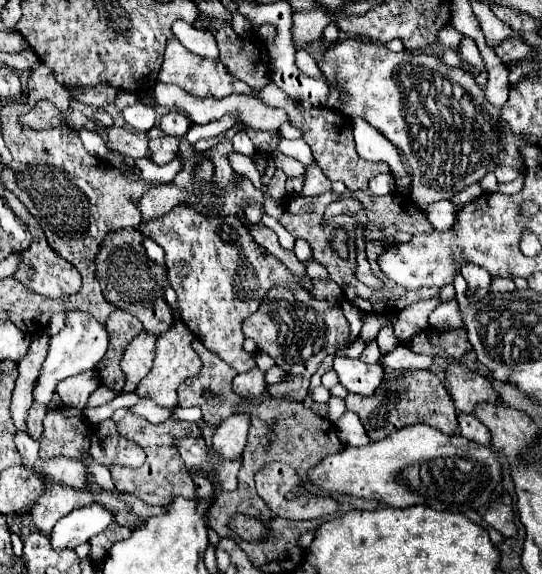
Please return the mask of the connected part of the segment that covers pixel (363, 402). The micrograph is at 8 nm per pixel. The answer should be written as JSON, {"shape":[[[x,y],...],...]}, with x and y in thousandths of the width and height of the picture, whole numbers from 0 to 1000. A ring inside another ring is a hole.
{"shape":[[[708,643],[708,646],[712,646],[712,664],[705,667],[705,674],[694,678],[694,685],[686,692],[664,692],[664,688],[638,692],[638,709],[664,726],[664,733],[686,768],[701,768],[712,758],[720,758],[723,751],[764,740],[764,737],[786,737],[793,744],[812,747],[823,758],[834,758],[841,751],[845,733],[841,733],[838,702],[834,702],[827,681],[819,678],[815,664],[801,650],[793,650],[793,646],[723,646],[723,643]]]}

